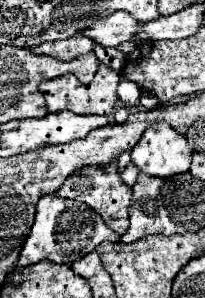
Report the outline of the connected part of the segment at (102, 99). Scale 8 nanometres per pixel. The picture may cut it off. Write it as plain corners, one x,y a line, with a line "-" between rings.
100,64
98,70
96,70
94,80
90,84
80,84
74,76
60,76
56,80
40,84
40,92
44,94
50,112
70,110
74,114
102,114
102,116
110,116
116,110
116,104
118,104
118,96
116,96
118,82
120,82
120,74
114,72
112,68
108,68
106,64

